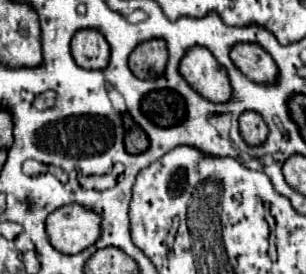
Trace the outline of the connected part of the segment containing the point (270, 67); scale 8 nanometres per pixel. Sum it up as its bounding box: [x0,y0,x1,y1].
[230,43,278,85]

